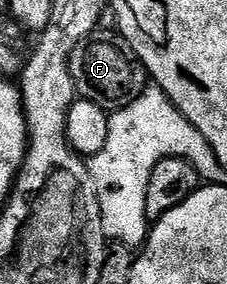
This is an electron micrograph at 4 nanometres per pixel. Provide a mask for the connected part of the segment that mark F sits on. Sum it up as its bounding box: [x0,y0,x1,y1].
[70,29,149,113]

